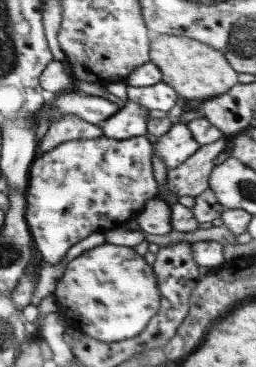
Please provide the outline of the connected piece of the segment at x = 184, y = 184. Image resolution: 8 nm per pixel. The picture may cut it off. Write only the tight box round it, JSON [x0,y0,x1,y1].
[166,135,231,198]

